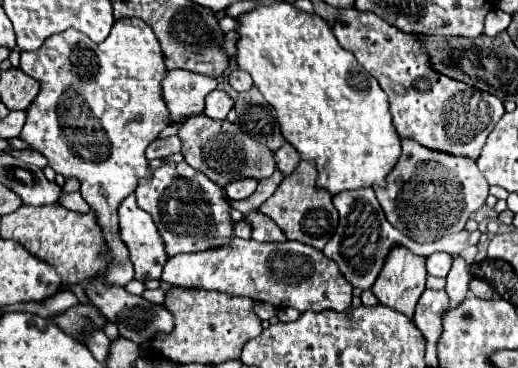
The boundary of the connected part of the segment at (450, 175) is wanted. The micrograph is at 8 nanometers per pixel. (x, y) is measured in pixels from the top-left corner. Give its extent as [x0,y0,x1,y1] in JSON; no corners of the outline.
[373,140,489,242]

